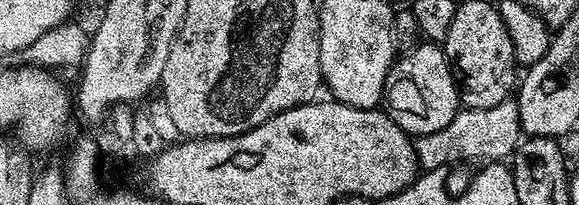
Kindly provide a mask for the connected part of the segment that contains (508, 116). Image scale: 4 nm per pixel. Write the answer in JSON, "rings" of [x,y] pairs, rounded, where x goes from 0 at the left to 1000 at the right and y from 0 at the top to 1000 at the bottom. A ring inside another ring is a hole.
{"rings":[[[879,483],[858,502],[853,522],[838,532],[803,532],[763,620],[763,639],[736,649],[717,673],[718,776],[727,829],[767,824],[774,805],[788,805],[794,766],[808,785],[829,785],[827,795],[864,795],[883,771],[891,741],[891,712],[902,683],[898,649],[898,522],[889,488]]]}

